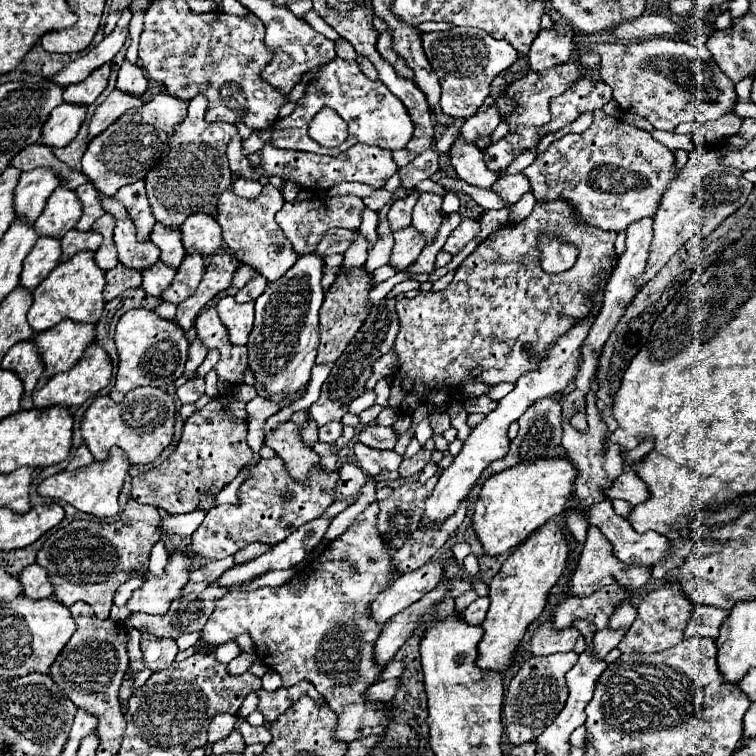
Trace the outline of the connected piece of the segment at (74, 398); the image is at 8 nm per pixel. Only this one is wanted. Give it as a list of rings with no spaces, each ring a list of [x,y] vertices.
[[[91,343],[87,347],[87,355],[83,359],[77,361],[77,365],[73,369],[69,369],[67,373],[57,373],[53,379],[47,381],[47,385],[39,391],[33,391],[33,405],[43,409],[43,407],[51,407],[51,405],[83,405],[89,397],[93,397],[97,391],[101,391],[103,387],[109,385],[113,375],[113,361],[107,355],[107,351],[97,345]]]

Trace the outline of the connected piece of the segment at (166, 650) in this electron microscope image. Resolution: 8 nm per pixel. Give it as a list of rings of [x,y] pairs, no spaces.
[[[141,631],[141,653],[143,661],[151,671],[161,671],[169,667],[175,661],[177,655],[177,643],[175,639],[155,639],[155,635],[147,635],[147,631]]]

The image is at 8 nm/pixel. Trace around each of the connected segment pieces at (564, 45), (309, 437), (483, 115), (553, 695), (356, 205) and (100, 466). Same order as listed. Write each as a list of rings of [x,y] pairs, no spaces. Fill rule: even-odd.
[[[553,23],[549,29],[541,29],[529,51],[529,65],[533,71],[543,71],[553,65],[565,63],[575,51],[575,33],[569,23]]]
[[[307,417],[307,421],[303,423],[303,425],[299,425],[299,433],[301,433],[301,439],[307,443],[307,447],[313,447],[319,439],[317,439],[317,423],[311,419],[311,417]]]
[[[495,95],[493,103],[491,103],[485,111],[477,113],[475,117],[471,117],[471,119],[467,119],[467,121],[463,123],[461,129],[463,129],[463,137],[465,137],[467,141],[475,143],[477,137],[481,137],[481,135],[491,135],[493,129],[499,125],[501,115],[499,115],[499,109],[497,109],[497,97],[499,97],[499,95]]]
[[[555,653],[549,657],[531,657],[523,661],[519,673],[509,683],[505,701],[503,701],[503,715],[507,721],[507,737],[513,745],[521,745],[533,741],[543,733],[543,727],[549,727],[563,709],[567,701],[567,683],[565,673],[577,663],[577,653]]]
[[[339,195],[339,197],[321,197],[321,199],[305,199],[305,201],[289,201],[283,209],[275,215],[279,227],[283,229],[285,237],[291,241],[293,251],[299,255],[313,253],[317,243],[321,241],[323,233],[333,227],[345,229],[359,229],[361,225],[361,211],[365,209],[363,201],[355,195]]]
[[[111,447],[109,457],[105,461],[93,461],[91,465],[87,465],[83,469],[63,471],[63,473],[57,473],[57,475],[45,479],[39,485],[39,495],[67,501],[75,509],[95,515],[95,517],[115,517],[119,513],[119,493],[121,493],[127,473],[129,473],[129,467],[131,467],[131,463],[127,463],[123,449]]]

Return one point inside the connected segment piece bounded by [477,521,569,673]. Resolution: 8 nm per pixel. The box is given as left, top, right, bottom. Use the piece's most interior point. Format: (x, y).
(519, 591)

